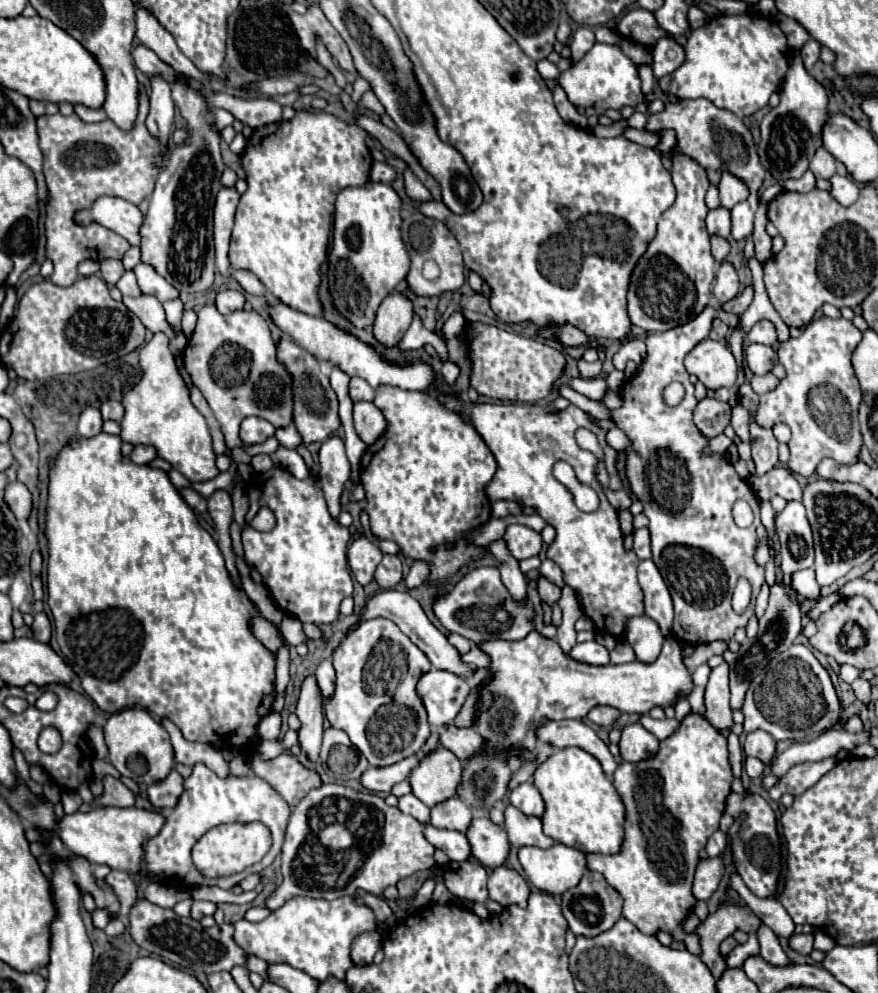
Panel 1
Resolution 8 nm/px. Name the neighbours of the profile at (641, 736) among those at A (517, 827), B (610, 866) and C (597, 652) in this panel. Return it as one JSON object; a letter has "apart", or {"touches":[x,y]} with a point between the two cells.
{"A":"apart","B":{"touches":[644,758]},"C":"apart"}

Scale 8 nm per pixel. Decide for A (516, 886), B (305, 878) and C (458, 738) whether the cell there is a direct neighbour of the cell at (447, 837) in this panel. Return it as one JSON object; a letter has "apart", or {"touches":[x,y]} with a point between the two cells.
{"A":"apart","B":{"touches":[426,837]},"C":"apart"}

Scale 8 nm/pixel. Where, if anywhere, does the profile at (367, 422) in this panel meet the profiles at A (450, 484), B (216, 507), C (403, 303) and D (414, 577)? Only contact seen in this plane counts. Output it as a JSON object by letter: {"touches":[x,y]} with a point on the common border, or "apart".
{"A":{"touches":[384,420]},"B":"apart","C":"apart","D":"apart"}

